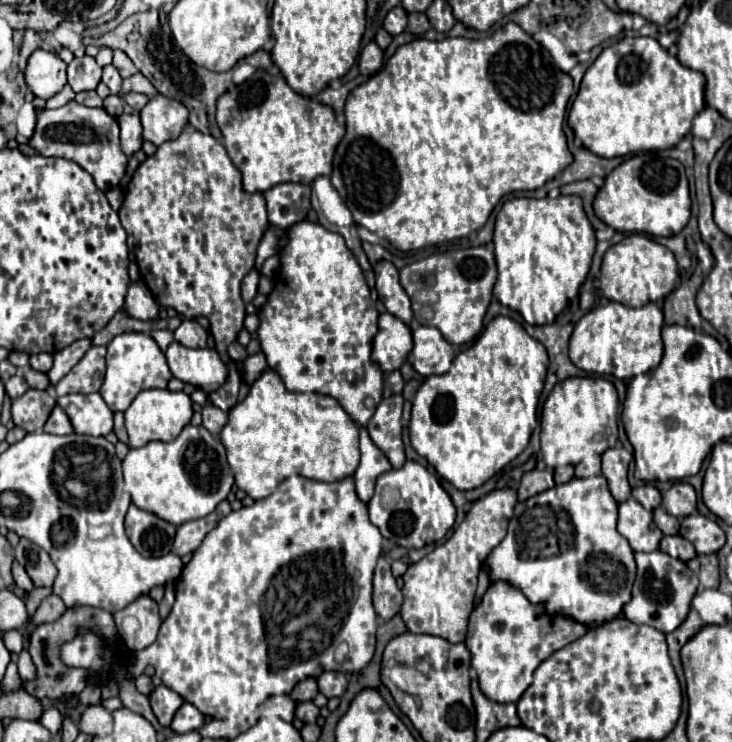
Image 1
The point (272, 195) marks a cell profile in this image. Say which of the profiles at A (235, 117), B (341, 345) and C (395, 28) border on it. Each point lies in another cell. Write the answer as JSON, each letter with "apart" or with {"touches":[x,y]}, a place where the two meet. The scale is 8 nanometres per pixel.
{"A":{"touches":[285,182]},"B":{"touches":[298,222]},"C":"apart"}

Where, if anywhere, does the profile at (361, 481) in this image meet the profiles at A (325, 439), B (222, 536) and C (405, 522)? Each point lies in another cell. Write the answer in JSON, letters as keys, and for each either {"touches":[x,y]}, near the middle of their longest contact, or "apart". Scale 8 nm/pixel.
{"A":{"touches":[359,451]},"B":{"touches":[356,491]},"C":{"touches":[375,482]}}

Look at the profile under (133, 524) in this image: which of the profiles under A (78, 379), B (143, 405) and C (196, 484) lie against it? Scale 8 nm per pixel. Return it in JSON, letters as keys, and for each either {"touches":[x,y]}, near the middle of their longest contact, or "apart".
{"A":"apart","B":"apart","C":{"touches":[154,514]}}

